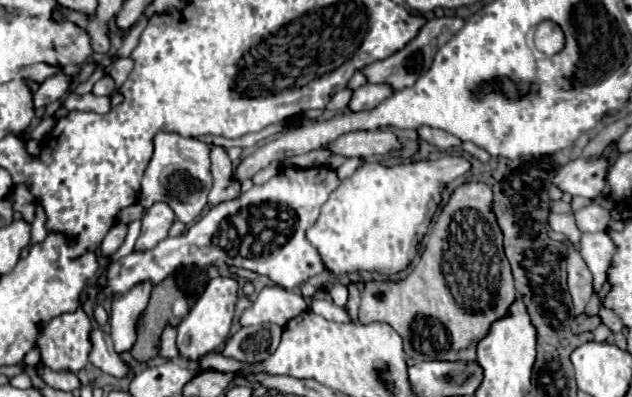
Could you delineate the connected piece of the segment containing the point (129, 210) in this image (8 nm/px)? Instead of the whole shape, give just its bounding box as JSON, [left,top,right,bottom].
[116,203,144,223]

